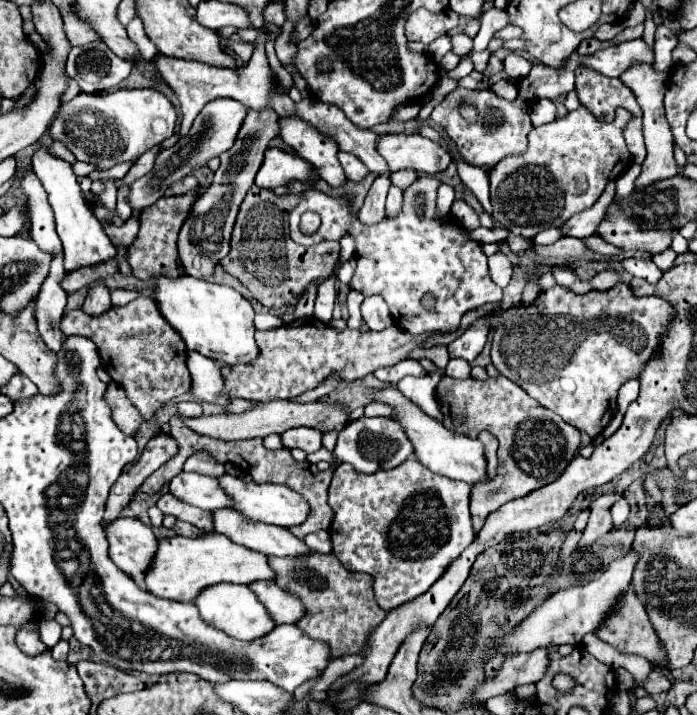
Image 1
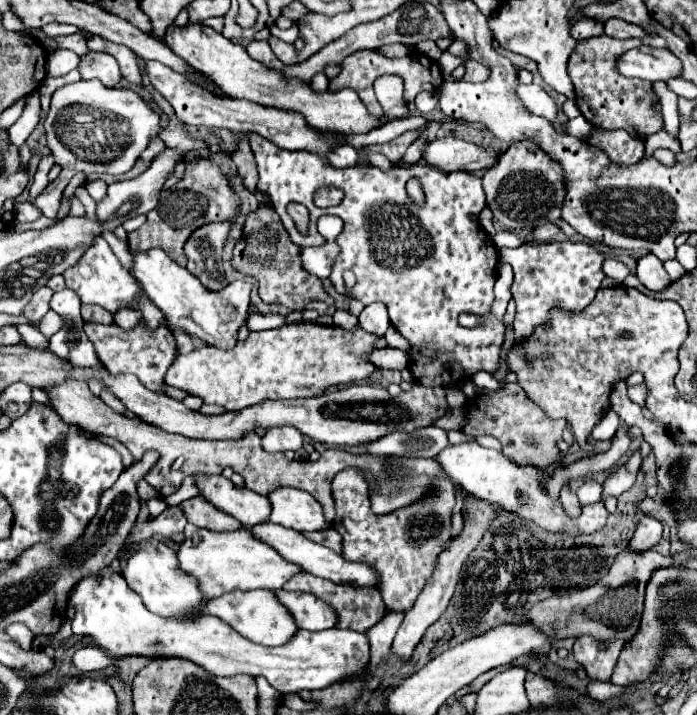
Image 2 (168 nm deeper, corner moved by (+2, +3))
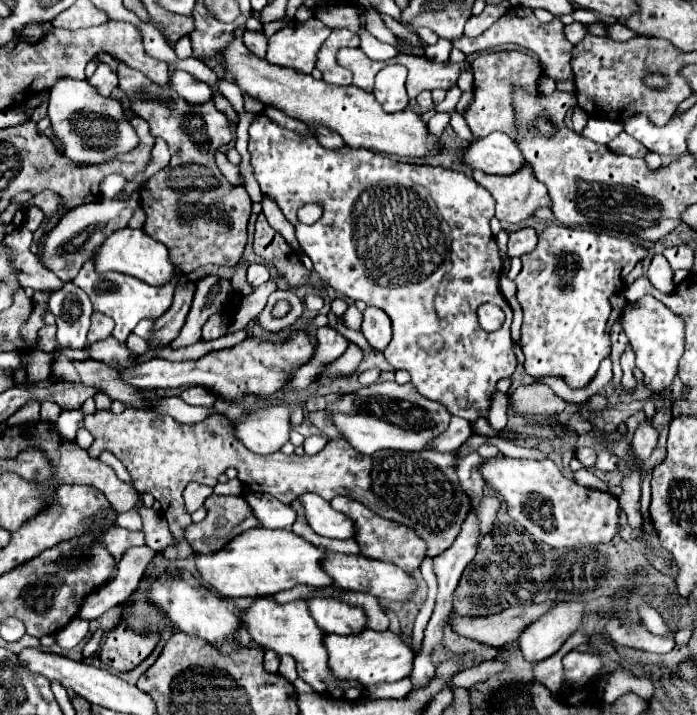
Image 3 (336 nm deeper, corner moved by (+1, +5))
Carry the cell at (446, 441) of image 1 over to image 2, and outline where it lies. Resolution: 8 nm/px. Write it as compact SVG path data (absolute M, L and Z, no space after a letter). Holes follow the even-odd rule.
M475 440L463 442L463 444L451 444L447 448L443 448L437 454L437 462L443 468L445 476L451 478L455 484L459 484L465 492L489 500L493 504L499 504L503 510L513 512L521 518L529 518L533 520L537 526L545 528L545 530L553 530L553 532L569 532L569 534L591 534L599 528L605 526L607 520L607 510L603 506L603 502L595 502L591 506L583 506L583 514L579 518L569 518L559 500L549 500L547 494L541 490L541 482L547 478L545 472L537 472L535 468L521 468L519 464L509 462L501 452L497 450L489 450L479 446Z

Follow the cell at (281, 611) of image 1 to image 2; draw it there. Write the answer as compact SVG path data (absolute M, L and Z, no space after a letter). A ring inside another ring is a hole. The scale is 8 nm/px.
M275 590L277 600L291 612L295 624L305 630L325 630L335 626L335 612L325 604L323 600L305 594L305 592L287 592L287 590Z

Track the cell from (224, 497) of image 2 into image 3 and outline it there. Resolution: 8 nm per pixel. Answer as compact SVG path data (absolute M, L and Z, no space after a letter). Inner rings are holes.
M246 492L244 498L248 498L252 512L256 514L264 528L290 528L296 522L296 512L292 510L292 506L282 504L270 494Z

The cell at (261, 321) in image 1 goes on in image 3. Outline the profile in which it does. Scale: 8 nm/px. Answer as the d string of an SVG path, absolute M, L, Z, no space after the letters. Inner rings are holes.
M131 333L128 336L126 346L129 348L131 353L135 355L143 355L150 349L150 346L148 348L148 343L146 340L136 336L134 333Z

